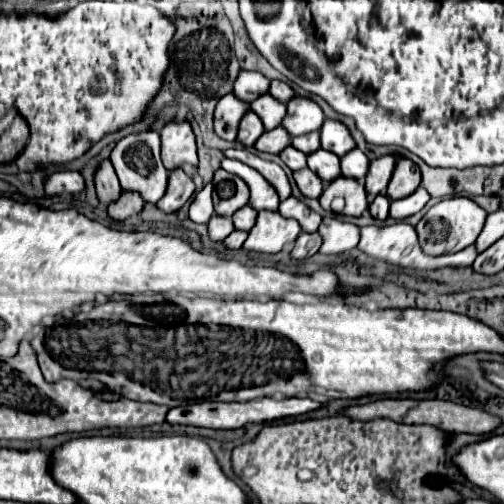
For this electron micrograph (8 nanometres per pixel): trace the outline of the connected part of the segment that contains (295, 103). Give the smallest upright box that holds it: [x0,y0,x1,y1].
[281,96,325,138]

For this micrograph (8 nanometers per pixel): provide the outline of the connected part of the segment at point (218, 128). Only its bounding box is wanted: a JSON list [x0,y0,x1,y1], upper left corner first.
[215,92,249,142]

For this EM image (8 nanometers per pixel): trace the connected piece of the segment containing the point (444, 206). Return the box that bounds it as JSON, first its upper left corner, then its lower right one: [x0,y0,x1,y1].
[417,196,487,256]

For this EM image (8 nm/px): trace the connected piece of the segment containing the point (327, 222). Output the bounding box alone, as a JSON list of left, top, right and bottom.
[317,216,359,254]

